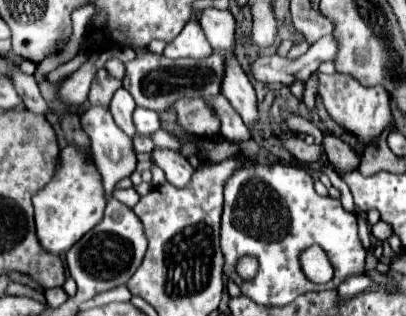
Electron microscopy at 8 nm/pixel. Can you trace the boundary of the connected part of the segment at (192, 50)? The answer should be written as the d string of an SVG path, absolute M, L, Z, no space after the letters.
M190 18L184 30L164 50L166 58L208 58L210 54L212 46L206 42L206 36L202 34L200 22L196 18Z

